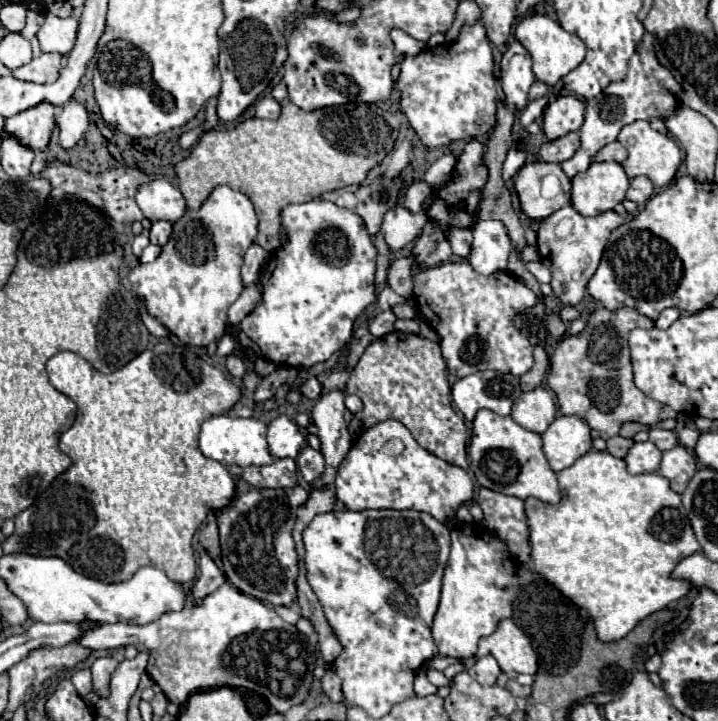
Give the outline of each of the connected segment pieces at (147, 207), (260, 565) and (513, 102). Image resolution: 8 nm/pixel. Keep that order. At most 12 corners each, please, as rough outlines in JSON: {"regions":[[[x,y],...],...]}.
{"regions":[[[162,178],[140,184],[136,204],[150,222],[176,222],[182,192]],[[304,486],[248,490],[218,516],[228,582],[296,598]],[[516,40],[500,62],[506,106],[524,110],[536,80],[528,50]]]}

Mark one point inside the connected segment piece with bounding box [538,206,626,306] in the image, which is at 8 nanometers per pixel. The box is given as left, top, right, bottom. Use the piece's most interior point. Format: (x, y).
(571, 245)

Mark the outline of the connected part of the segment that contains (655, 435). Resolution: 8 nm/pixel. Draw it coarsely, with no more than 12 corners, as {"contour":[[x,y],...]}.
{"contour":[[650,428],[650,442],[662,452],[678,446],[676,432]]}

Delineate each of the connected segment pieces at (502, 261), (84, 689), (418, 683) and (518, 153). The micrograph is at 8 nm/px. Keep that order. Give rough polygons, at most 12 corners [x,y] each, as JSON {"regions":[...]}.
{"regions":[[[478,222],[468,262],[488,276],[504,270],[512,246],[504,224]],[[80,668],[70,680],[80,696],[90,694],[90,668]],[[426,670],[416,674],[414,692],[418,696],[436,694],[438,688],[428,682]],[[510,150],[502,176],[510,180],[526,162],[526,152]]]}

